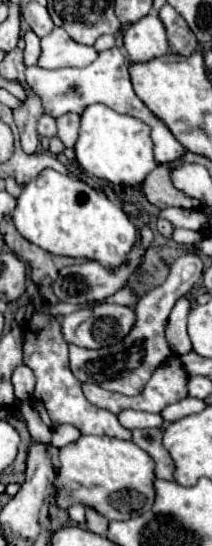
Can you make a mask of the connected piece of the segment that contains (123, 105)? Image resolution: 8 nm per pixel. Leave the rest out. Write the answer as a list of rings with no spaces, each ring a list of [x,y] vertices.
[[[113,47],[109,51],[103,51],[97,55],[97,59],[87,65],[87,67],[67,67],[67,69],[43,69],[39,65],[27,67],[25,71],[27,75],[27,85],[41,97],[43,101],[43,109],[47,115],[51,117],[61,117],[65,113],[77,113],[81,115],[89,105],[101,103],[111,107],[117,113],[125,113],[131,117],[137,117],[141,121],[145,121],[151,129],[153,129],[153,143],[155,143],[155,153],[157,153],[157,161],[161,165],[181,157],[185,153],[183,145],[171,135],[171,131],[165,127],[165,123],[161,123],[147,107],[145,103],[135,95],[131,81],[129,81],[129,71],[127,71],[127,59],[123,57],[123,53]]]

